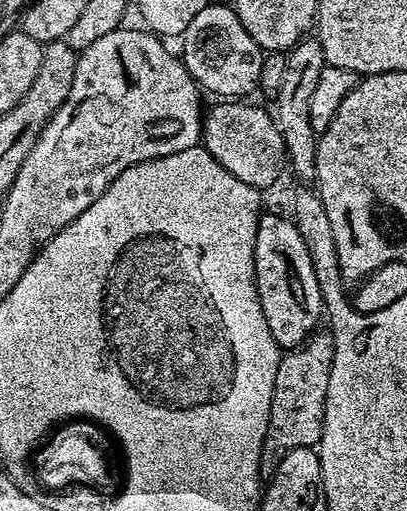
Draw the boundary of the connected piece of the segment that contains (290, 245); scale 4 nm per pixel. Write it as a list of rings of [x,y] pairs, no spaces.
[[[264,212],[259,219],[255,236],[255,286],[261,299],[261,311],[265,311],[265,323],[273,331],[273,339],[280,350],[298,350],[312,334],[316,332],[315,324],[319,316],[324,316],[325,309],[318,300],[310,301],[295,286],[295,273],[291,265],[298,261],[309,262],[309,251],[305,241],[298,234],[294,220],[278,217],[275,213]]]

